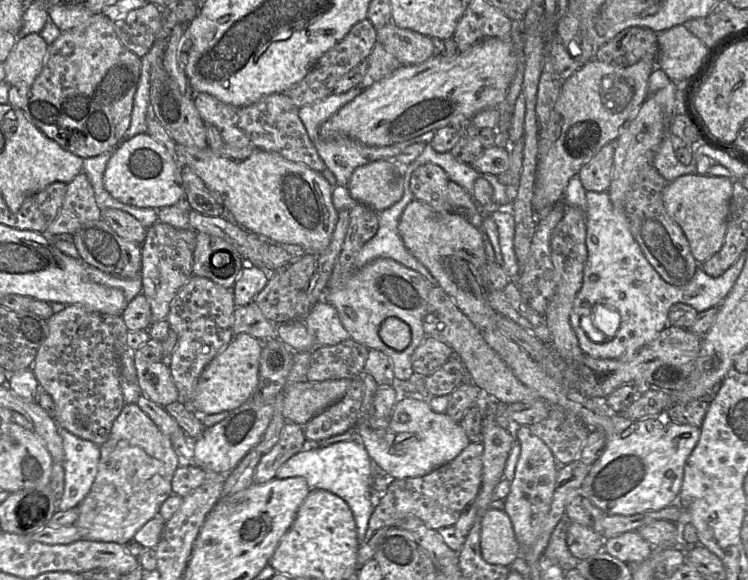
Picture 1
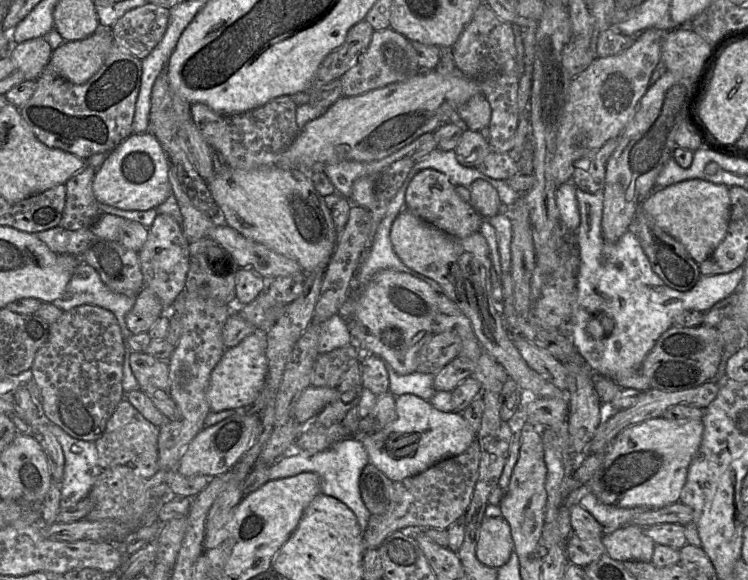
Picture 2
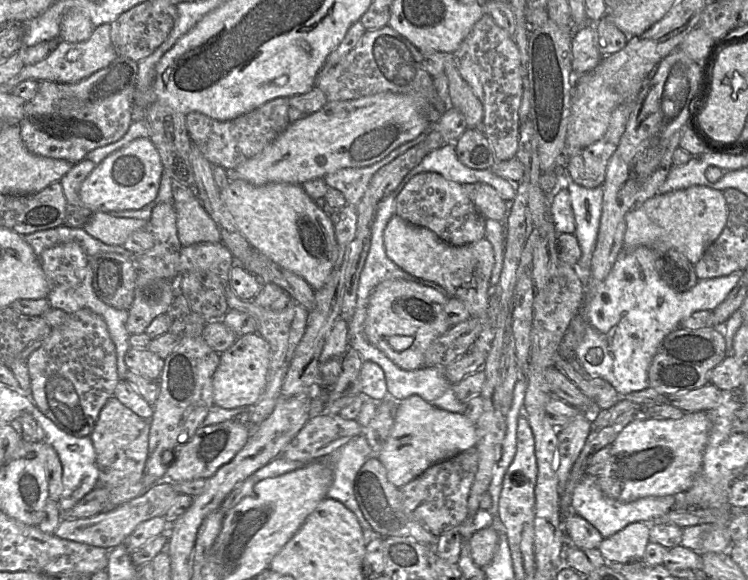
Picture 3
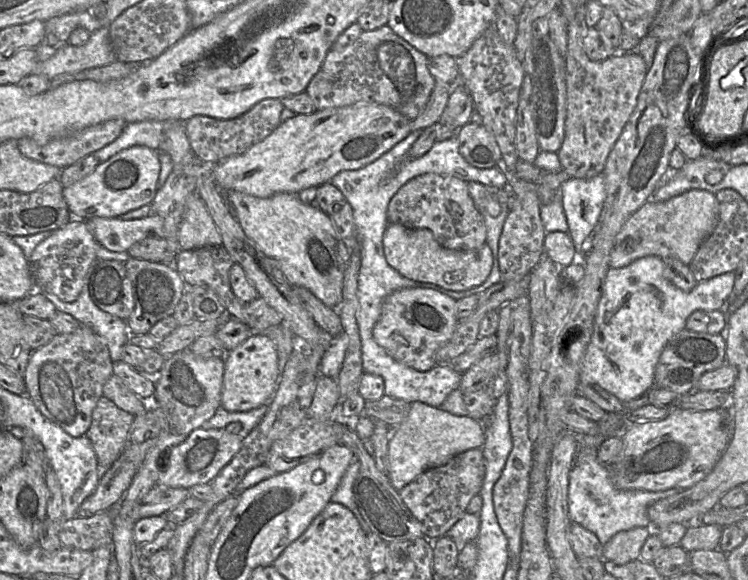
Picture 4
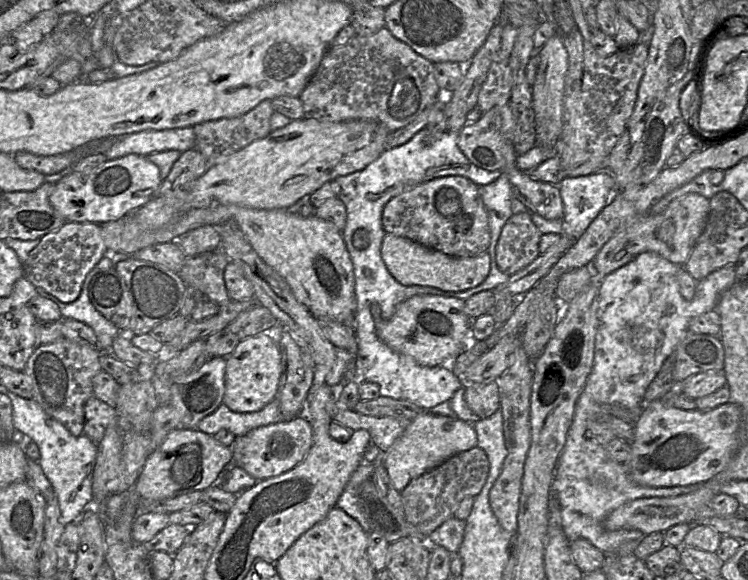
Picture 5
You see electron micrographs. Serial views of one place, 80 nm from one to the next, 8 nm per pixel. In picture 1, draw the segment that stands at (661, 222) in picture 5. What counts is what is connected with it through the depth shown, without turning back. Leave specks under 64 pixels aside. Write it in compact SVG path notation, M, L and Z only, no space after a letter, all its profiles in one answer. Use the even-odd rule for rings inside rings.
M704 174L680 176L669 182L663 189L665 209L683 230L692 255L699 264L716 254L724 243L732 192L732 179Z

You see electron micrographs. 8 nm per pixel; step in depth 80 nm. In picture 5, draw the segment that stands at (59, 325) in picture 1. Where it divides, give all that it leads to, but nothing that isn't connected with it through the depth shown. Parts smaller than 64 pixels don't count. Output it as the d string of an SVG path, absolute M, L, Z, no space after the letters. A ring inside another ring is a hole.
M64 337L49 344L39 345L29 357L24 370L33 387L33 397L42 409L53 419L60 422L74 436L83 434L84 404L93 395L93 377L102 368L99 362L101 351L93 346L80 344Z

